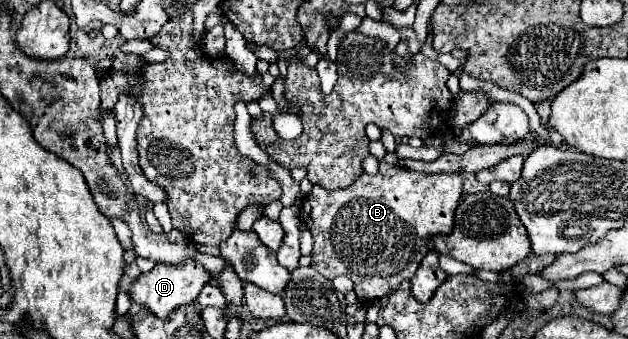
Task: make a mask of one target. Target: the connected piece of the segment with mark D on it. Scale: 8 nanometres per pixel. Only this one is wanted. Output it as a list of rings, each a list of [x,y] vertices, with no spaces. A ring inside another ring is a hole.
[[[184,260],[184,262],[176,264],[176,266],[158,262],[150,272],[144,272],[134,280],[130,296],[132,296],[132,302],[136,302],[140,306],[146,306],[146,308],[152,310],[152,314],[164,318],[172,310],[176,310],[178,306],[192,304],[198,298],[200,290],[210,280],[212,280],[212,274],[206,268],[202,268],[202,264],[198,264],[196,260]]]

